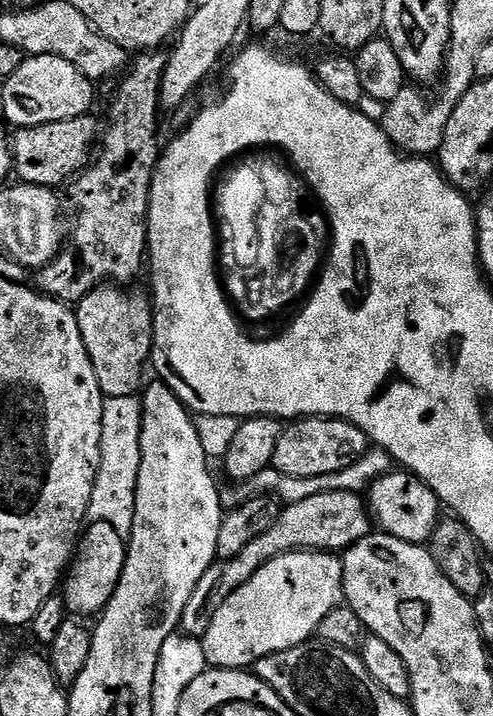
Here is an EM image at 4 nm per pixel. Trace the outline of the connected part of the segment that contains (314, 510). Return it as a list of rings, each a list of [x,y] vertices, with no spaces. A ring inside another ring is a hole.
[[[323,492],[314,494],[314,498],[302,498],[302,502],[294,502],[287,505],[281,511],[279,518],[238,554],[229,560],[217,560],[202,574],[202,582],[194,586],[194,594],[190,594],[190,602],[186,602],[186,610],[180,619],[180,628],[183,635],[202,638],[206,630],[210,630],[210,622],[214,622],[214,614],[218,614],[218,606],[238,590],[238,586],[246,586],[266,562],[278,558],[287,552],[331,552],[343,553],[352,544],[358,543],[362,538],[373,535],[374,520],[370,515],[370,509],[365,497],[358,492]]]

